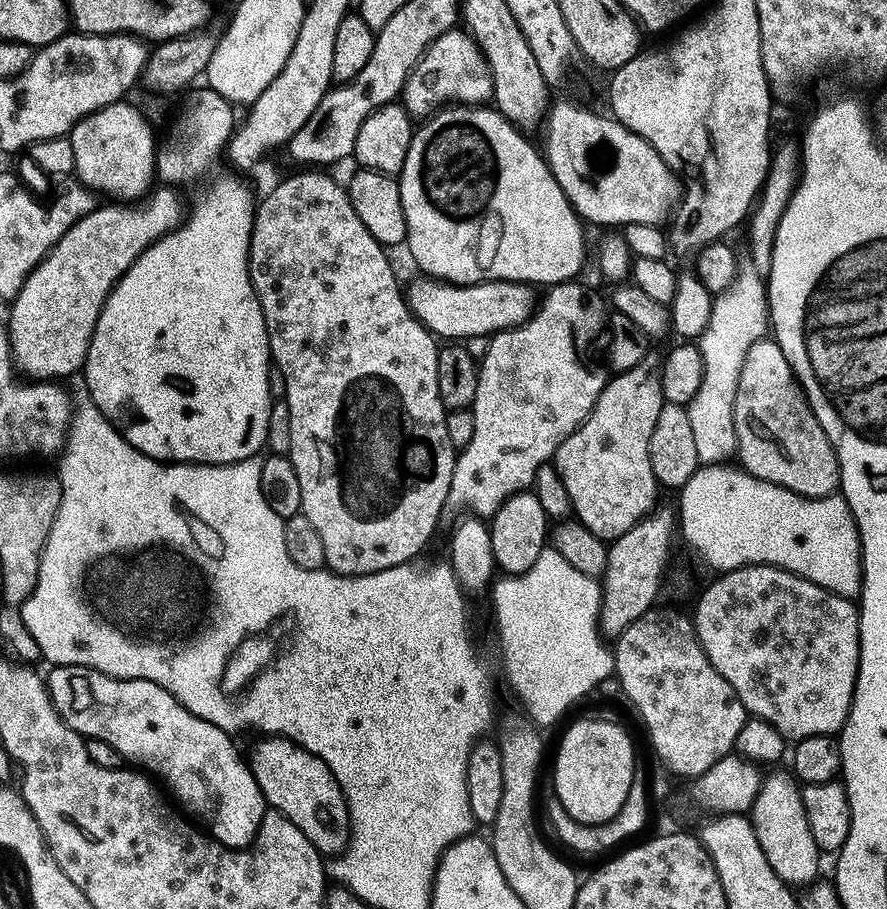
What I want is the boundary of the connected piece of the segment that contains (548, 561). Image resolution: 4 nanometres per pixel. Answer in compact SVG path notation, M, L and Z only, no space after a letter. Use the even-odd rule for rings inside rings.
M548 546L530 570L521 576L501 575L490 589L508 684L522 703L536 704L537 725L554 723L567 708L574 707L587 692L595 693L600 683L613 675L614 652L603 644L600 630L601 587L597 577L582 574Z

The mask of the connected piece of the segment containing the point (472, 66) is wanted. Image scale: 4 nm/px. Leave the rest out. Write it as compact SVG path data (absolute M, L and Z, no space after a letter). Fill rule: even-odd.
M456 26L428 47L406 78L402 93L402 107L413 118L427 118L445 106L484 106L491 100L492 71L488 59L474 37Z

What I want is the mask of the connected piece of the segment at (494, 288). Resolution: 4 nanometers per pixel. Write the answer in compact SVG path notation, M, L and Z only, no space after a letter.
M423 274L417 275L412 285L407 285L406 299L412 315L444 342L468 342L471 336L491 337L505 328L517 328L532 319L538 307L538 292L531 283L522 280L484 280L480 284L450 284Z

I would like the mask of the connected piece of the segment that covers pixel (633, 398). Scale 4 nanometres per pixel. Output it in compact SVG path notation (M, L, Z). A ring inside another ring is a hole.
M645 356L638 366L617 372L609 379L588 419L560 443L554 457L558 474L566 486L566 494L570 494L575 519L605 542L626 534L626 530L644 519L658 504L658 485L654 470L650 470L650 434L654 430L654 422L658 422L658 410L662 410L666 401L660 385L658 360L654 356Z

